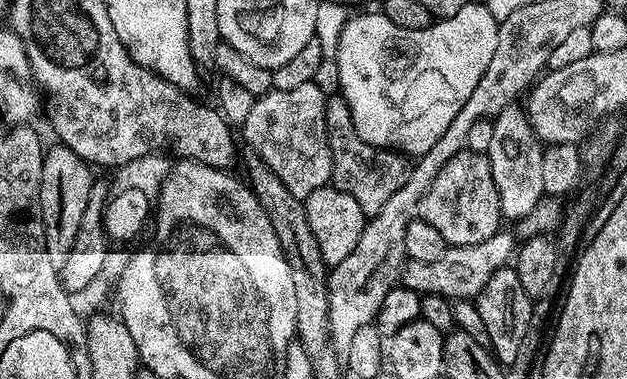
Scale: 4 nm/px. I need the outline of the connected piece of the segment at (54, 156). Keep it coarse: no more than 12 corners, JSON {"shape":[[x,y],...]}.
{"shape":[[68,145],[43,154],[39,206],[45,247],[67,262],[92,166]]}

